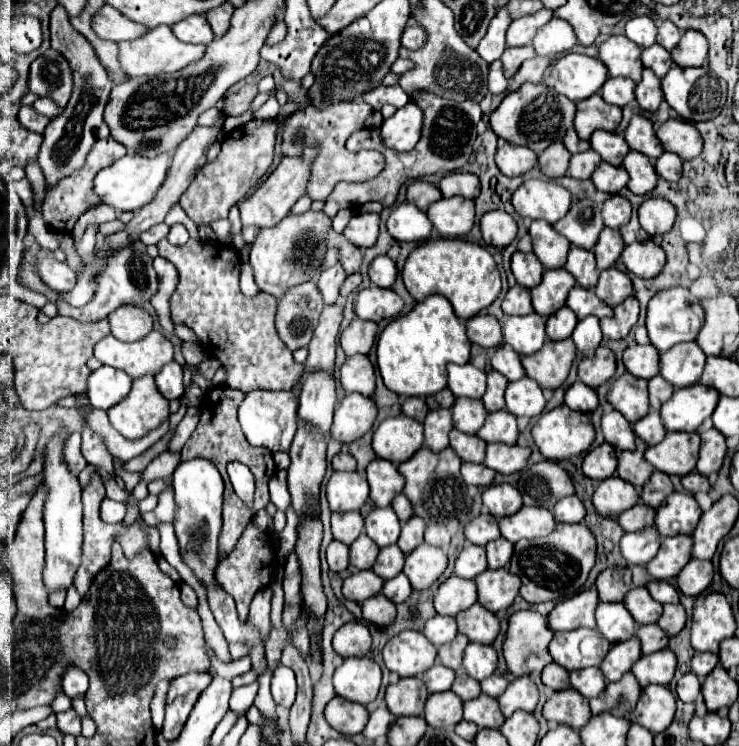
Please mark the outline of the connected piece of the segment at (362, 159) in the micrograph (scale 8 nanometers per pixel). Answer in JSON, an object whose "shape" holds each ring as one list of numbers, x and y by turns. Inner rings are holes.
{"shape":[[339,102,327,108,315,108,307,106,301,112,295,112,285,120,283,126,283,142,281,142,281,154,283,156,299,156,301,146,293,142,293,136,297,132,303,134,303,146,313,146,317,148,317,156,311,162,311,176,307,182,307,196,311,200,325,200,333,186,339,180,345,182,363,182,373,176,377,176,385,164,383,156,379,152,367,152,367,154,355,154,346,148,346,141,355,130,363,128,365,118,371,114,371,106,365,102]]}

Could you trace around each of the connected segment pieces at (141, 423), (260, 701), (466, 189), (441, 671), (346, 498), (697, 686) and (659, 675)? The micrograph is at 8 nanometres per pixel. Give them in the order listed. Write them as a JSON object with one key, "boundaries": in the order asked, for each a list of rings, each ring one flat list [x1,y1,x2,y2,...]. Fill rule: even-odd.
{"boundaries":[[[141,376,133,380,131,392,107,410,107,416,117,432,127,440,135,440,157,428,169,416,169,402,157,390,153,376]],[[267,666,265,674,259,678,259,690,255,698,255,706,259,708,263,718,277,718,275,712,275,702,271,698,270,679,273,675,273,670]],[[451,172,441,178,439,190,445,198,463,196,473,200,479,196,479,180,475,174,469,174,469,172]],[[435,662,425,674,423,674,423,680,425,680,425,686,429,688,429,692,445,692,445,690,451,690,453,686,453,680,455,680,455,672,439,662]],[[333,472,325,490,333,512,359,510,369,498,367,478,359,472]],[[689,672,689,674,679,678,679,682,677,682,677,696,683,702,695,702,699,692,701,692,701,682,699,682,699,678,693,672]],[[663,648,659,652,641,656,641,660,633,664,631,672,641,684,641,688,645,688,649,684,669,684,673,680,675,666,677,666,675,654,669,648]]]}

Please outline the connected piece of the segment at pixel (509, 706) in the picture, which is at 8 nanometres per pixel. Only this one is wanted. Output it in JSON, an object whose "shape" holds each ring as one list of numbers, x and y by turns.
{"shape":[[521,676,509,682,507,690,497,698,501,712,505,718,509,718,515,710,525,710,533,712,537,702,539,702,539,690,529,676]]}

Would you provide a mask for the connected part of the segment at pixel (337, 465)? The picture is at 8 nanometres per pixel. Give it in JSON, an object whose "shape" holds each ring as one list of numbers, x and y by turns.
{"shape":[[343,446,339,454,333,456,333,468,335,470,355,470,355,458,349,454,349,450]]}

